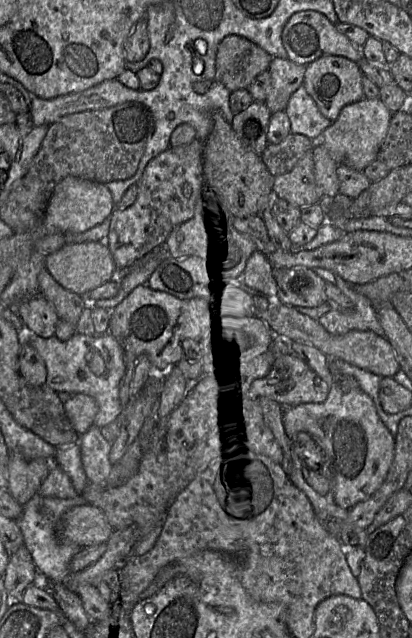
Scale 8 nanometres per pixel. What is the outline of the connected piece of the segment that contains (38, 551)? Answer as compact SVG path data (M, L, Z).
M36 492L27 504L22 505L22 514L18 523L23 534L24 545L29 550L38 572L54 582L63 583L70 575L70 568L66 565L81 549L76 545L61 544L56 538L55 530L68 510L84 504L86 504L85 499L81 495L59 499L41 497Z

